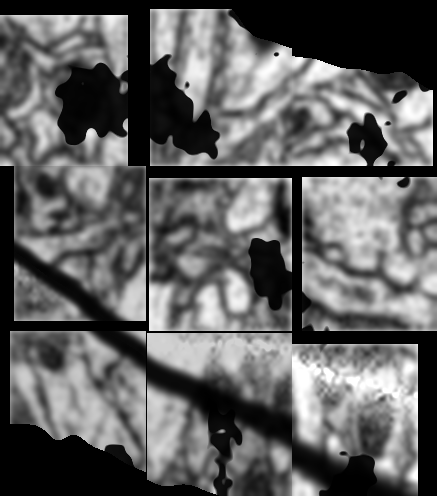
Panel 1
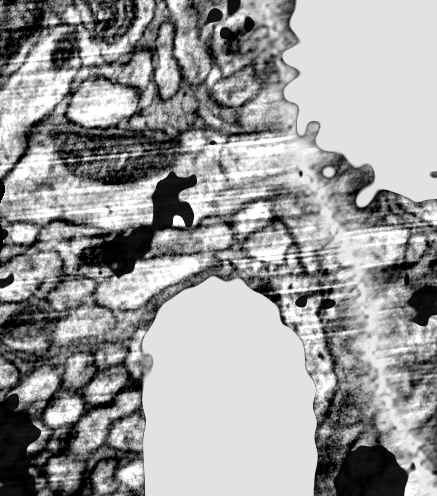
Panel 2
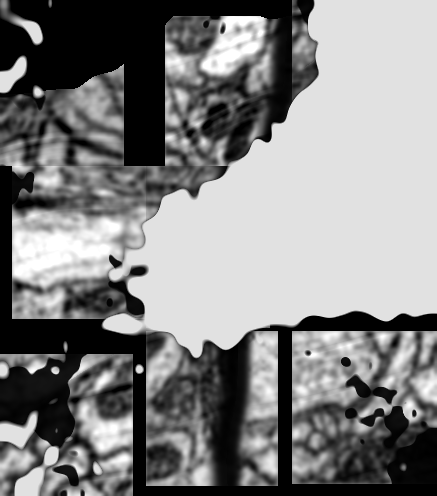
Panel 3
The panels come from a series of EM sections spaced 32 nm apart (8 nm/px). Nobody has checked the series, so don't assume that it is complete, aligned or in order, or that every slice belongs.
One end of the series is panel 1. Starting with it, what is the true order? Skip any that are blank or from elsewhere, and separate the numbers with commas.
1, 3, 2

